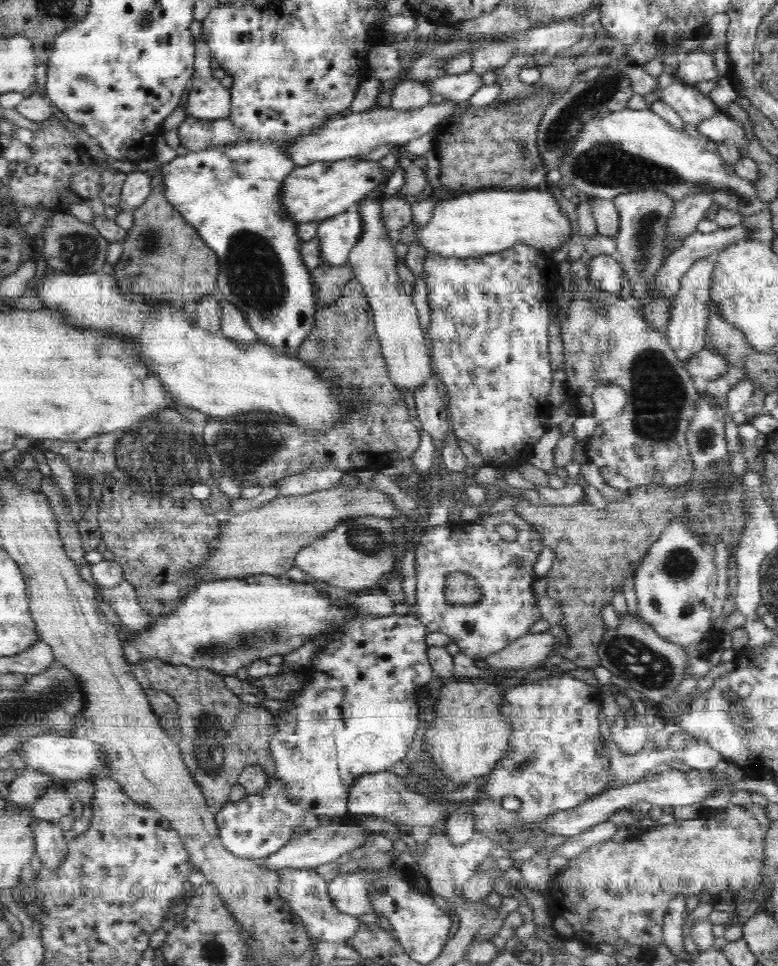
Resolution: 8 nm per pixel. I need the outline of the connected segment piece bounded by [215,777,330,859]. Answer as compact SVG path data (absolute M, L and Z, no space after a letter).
M273 777L264 792L246 795L238 802L228 801L215 814L215 823L219 828L222 844L228 852L245 859L263 859L286 846L293 839L292 834L298 826L305 828L307 832L316 827L328 826L330 822L294 803L289 798L287 787L281 780Z

